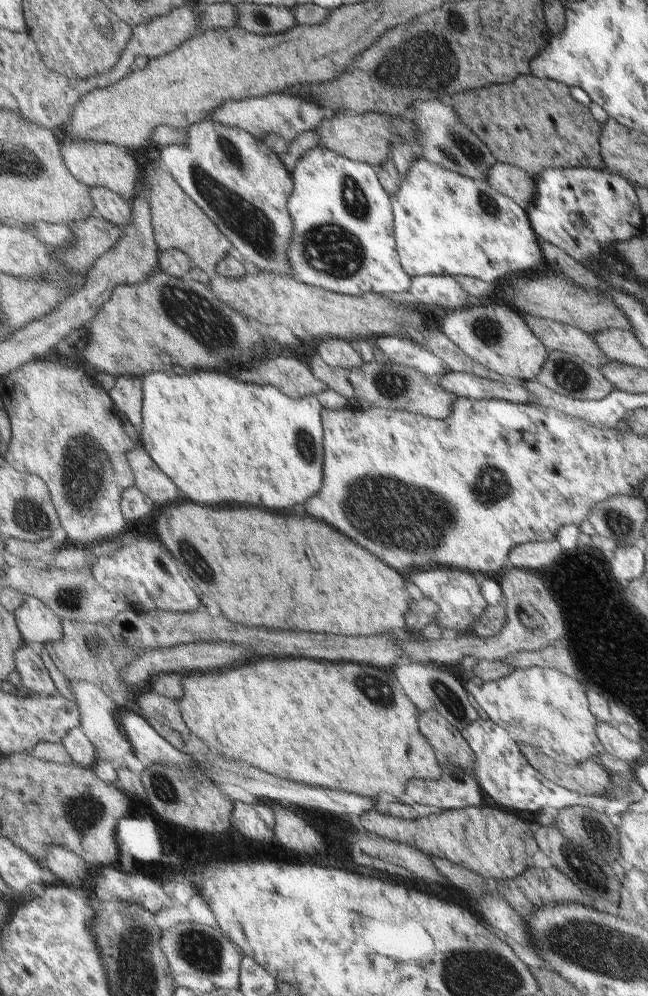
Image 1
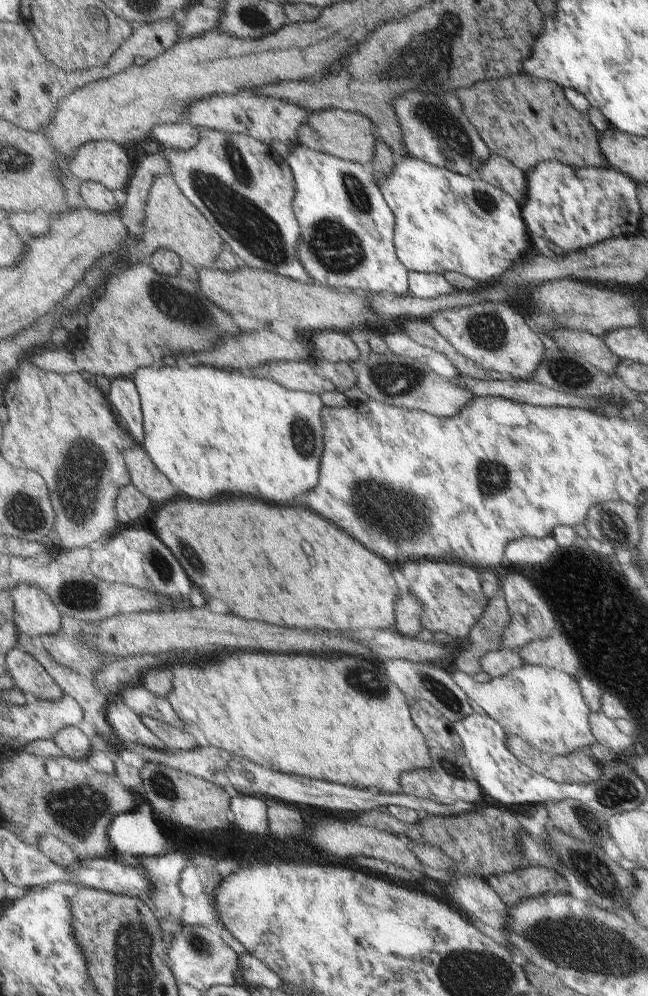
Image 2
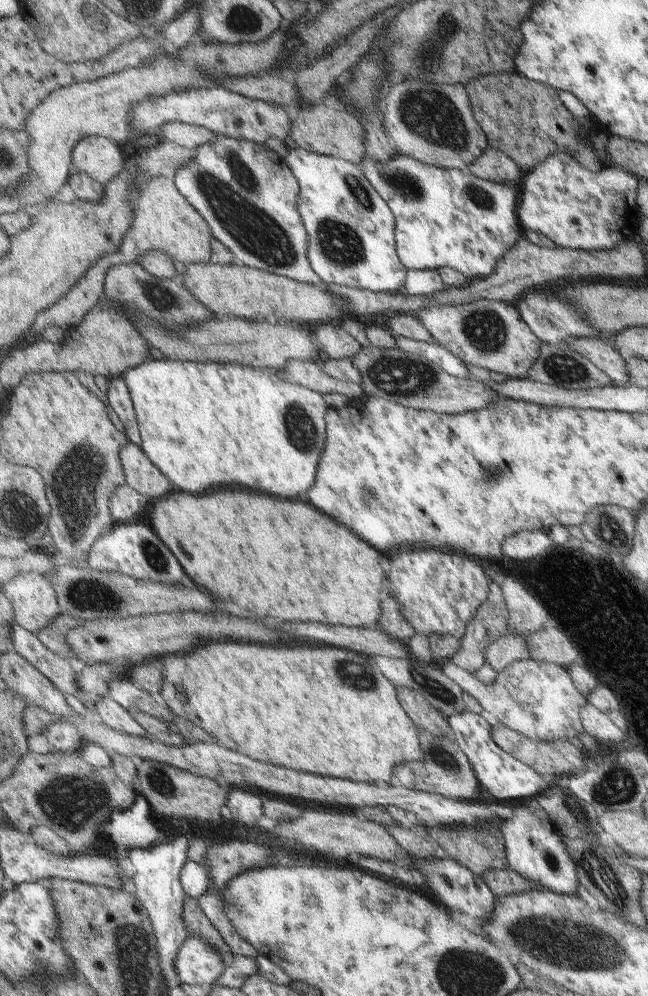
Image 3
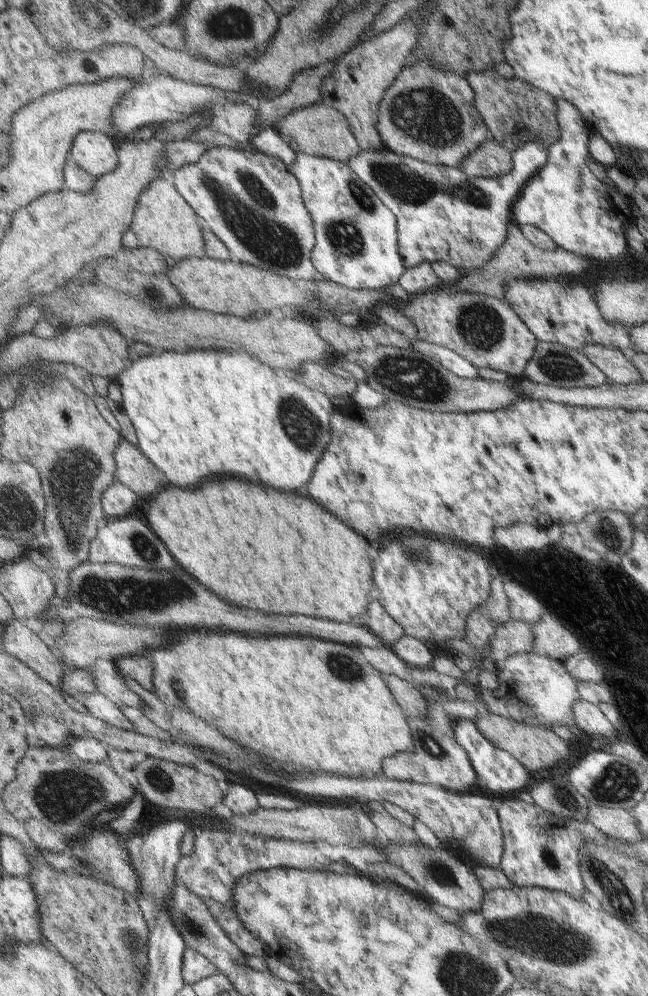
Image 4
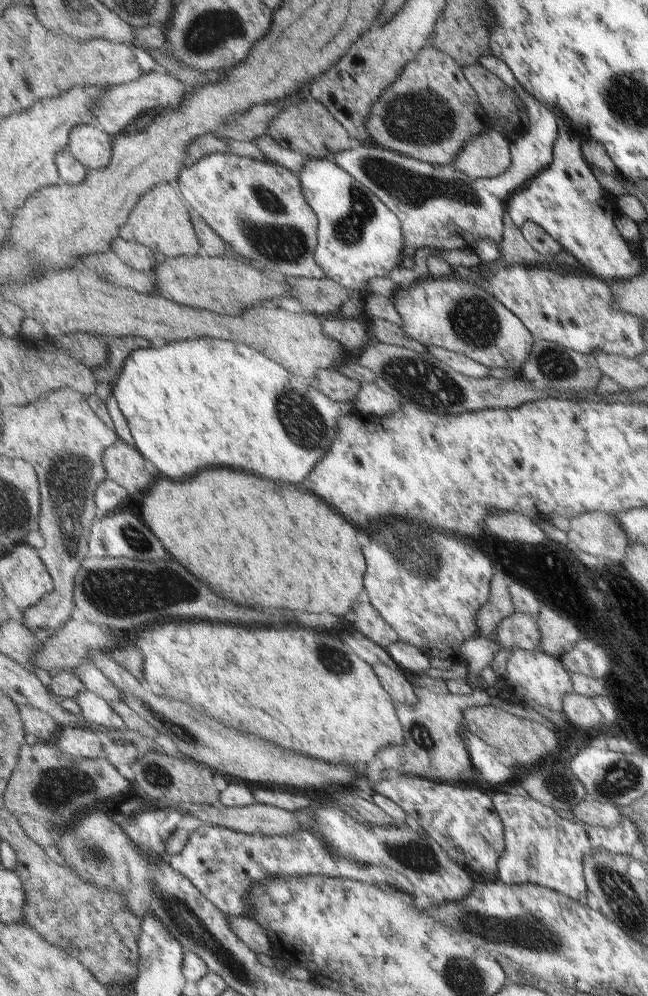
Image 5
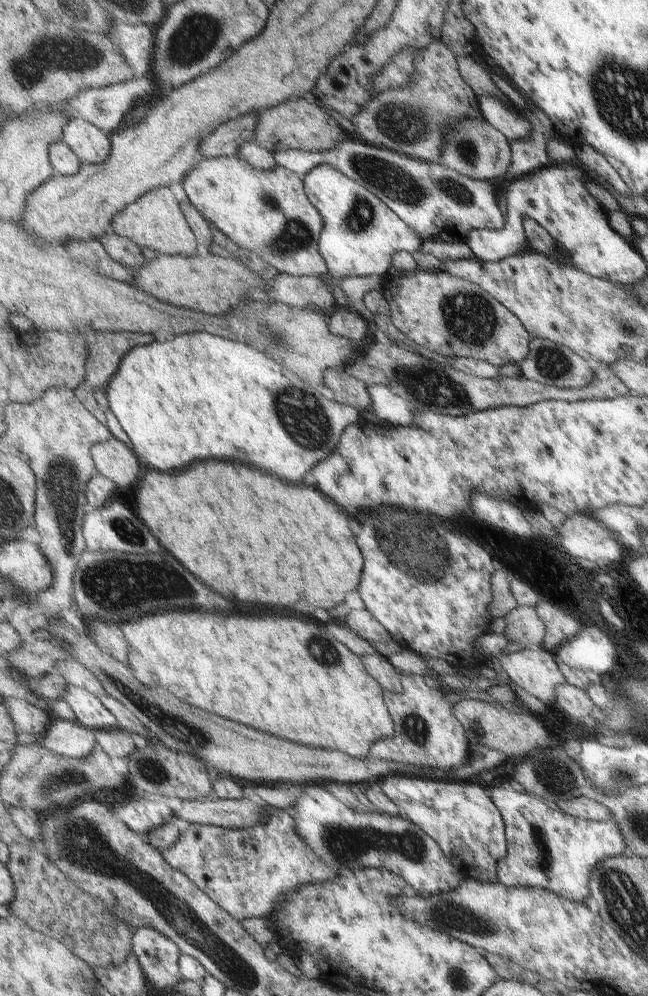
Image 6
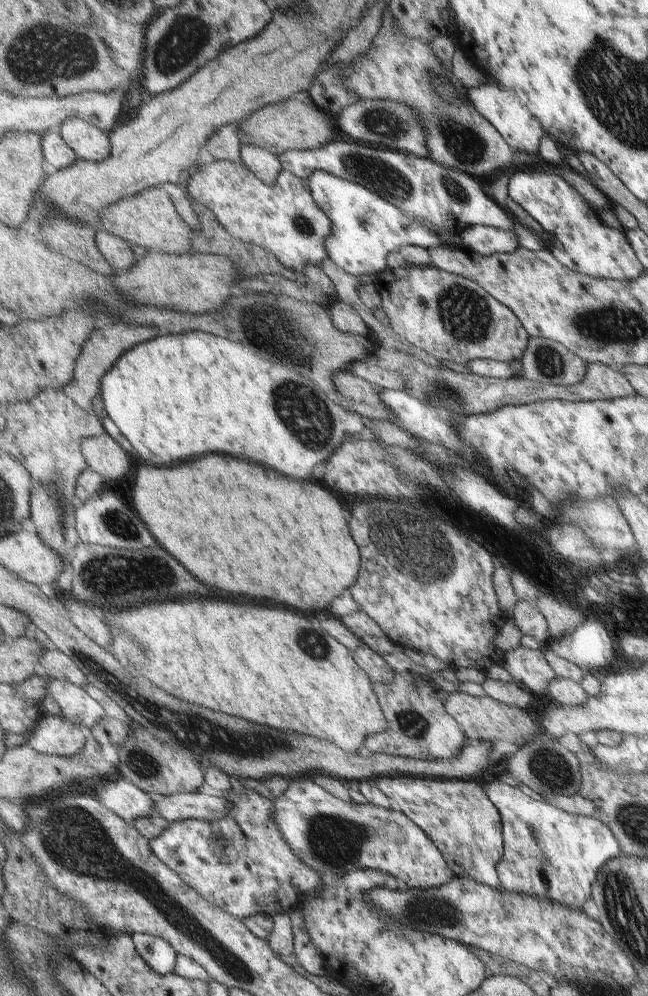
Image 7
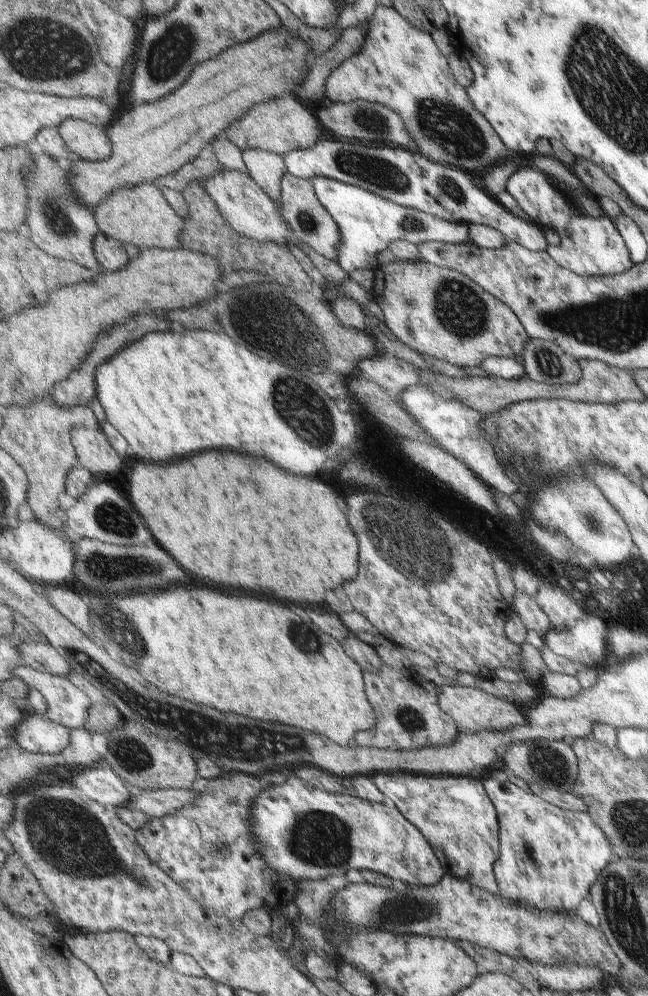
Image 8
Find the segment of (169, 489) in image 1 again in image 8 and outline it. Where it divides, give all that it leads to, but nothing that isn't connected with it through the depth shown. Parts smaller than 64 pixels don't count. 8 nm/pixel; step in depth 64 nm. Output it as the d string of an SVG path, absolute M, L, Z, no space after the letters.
M73 428L73 444L79 454L79 466L89 468L97 478L105 478L121 470L123 460L101 428Z

